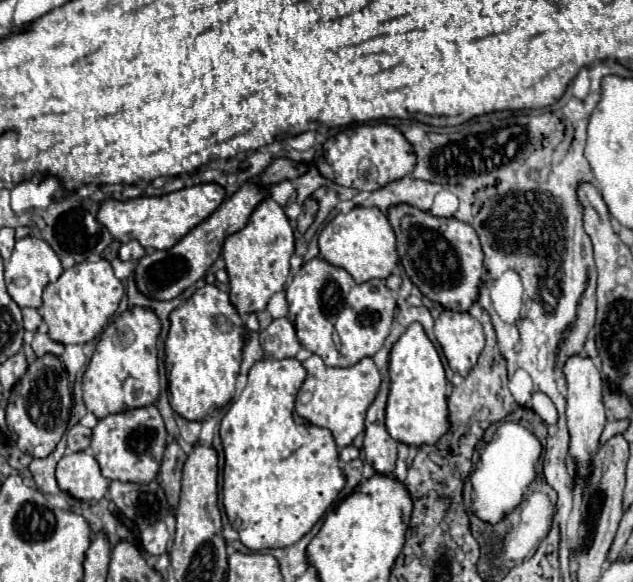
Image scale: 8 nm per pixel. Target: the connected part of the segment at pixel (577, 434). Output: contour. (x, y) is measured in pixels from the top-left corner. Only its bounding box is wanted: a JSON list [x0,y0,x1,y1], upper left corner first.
[564,355,606,479]

